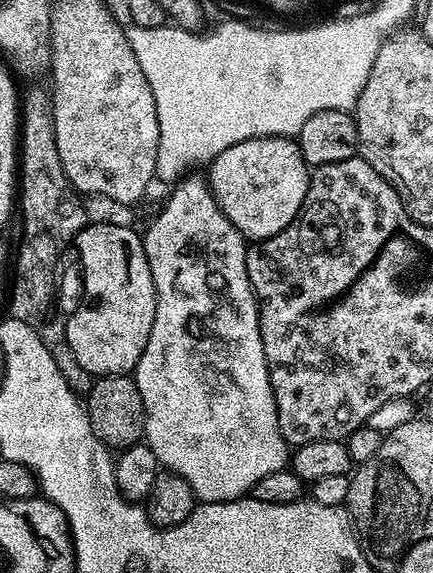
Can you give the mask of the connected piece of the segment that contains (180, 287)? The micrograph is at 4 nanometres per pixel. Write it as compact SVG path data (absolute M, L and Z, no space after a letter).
M190 174L182 178L172 188L169 200L165 208L153 219L149 232L144 232L145 252L147 261L151 265L151 277L155 281L157 290L157 304L155 305L155 321L151 325L151 337L147 341L147 349L143 349L143 357L139 357L137 367L131 373L131 378L137 382L139 397L143 397L143 409L145 410L145 438L144 442L155 453L158 464L164 470L175 473L191 485L193 494L201 503L226 503L232 499L244 499L252 492L255 481L268 477L271 473L279 473L286 470L291 459L290 444L285 442L283 433L279 429L277 420L277 406L269 380L267 361L263 353L263 341L261 340L261 326L257 316L257 298L253 295L253 286L247 277L247 265L245 264L245 252L247 240L227 221L227 217L219 209L208 182L197 175Z

